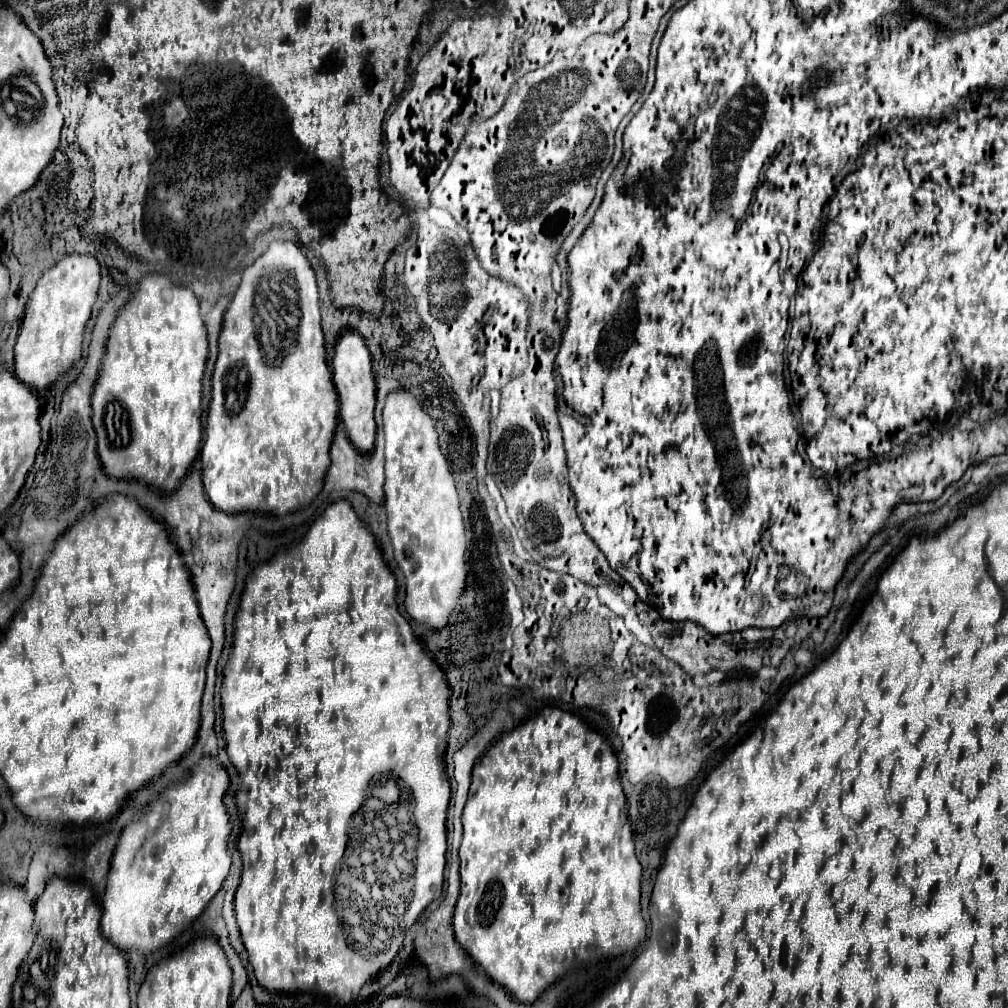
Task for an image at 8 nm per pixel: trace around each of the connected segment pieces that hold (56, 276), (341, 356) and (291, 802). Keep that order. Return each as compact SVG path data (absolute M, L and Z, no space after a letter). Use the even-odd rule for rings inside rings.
M66 255L40 277L30 295L14 347L16 377L30 387L48 389L82 353L84 329L100 285L100 263L92 255Z
M344 329L334 345L332 355L332 379L340 403L340 421L346 427L348 439L362 451L368 453L374 447L374 407L376 407L376 383L372 379L372 361L364 337L356 329Z
M338 499L336 503L328 505L326 511L310 525L308 533L296 543L292 545L288 551L284 553L276 553L270 561L259 565L248 578L246 587L242 591L242 597L240 597L240 605L238 605L238 611L236 611L236 617L234 617L234 633L236 633L236 641L232 643L232 653L230 653L230 661L224 669L224 687L222 687L222 705L224 705L224 735L226 735L226 741L228 741L228 757L230 761L236 765L236 769L240 771L240 791L236 797L238 801L238 809L242 813L242 833L238 837L238 849L240 849L240 855L242 855L242 861L244 861L244 867L242 867L242 877L240 877L240 885L238 885L238 891L236 891L236 917L238 917L238 927L240 927L240 933L242 933L242 941L246 945L246 951L250 955L250 965L254 969L254 975L256 975L256 981L260 987L264 989L276 989L276 991L320 991L320 994L329 996L332 999L336 999L339 1005L349 1006L354 1002L354 999L358 996L360 987L372 979L380 969L384 969L386 965L390 965L390 961L396 957L398 949L402 947L402 939L404 939L404 931L408 927L414 925L414 921L420 917L420 913L426 909L426 905L430 901L434 901L440 891L442 891L442 879L444 879L444 865L446 865L446 809L448 809L448 801L450 801L450 783L448 783L448 777L446 777L446 771L444 771L444 755L446 755L446 743L448 743L448 731L452 729L452 707L448 703L450 699L450 689L448 689L448 679L444 675L444 671L438 667L438 663L434 661L434 657L428 653L428 649L424 645L420 645L420 641L416 639L416 635L412 633L408 621L400 615L398 611L398 605L396 605L396 577L394 573L388 569L384 557L382 557L382 551L380 547L376 545L376 539L372 535L372 531L364 525L364 521L354 513L352 505L344 499ZM376 777L396 777L398 781L402 781L402 793L400 793L400 799L398 803L390 805L388 807L388 817L386 815L374 815L374 817L366 817L366 845L358 845L356 851L348 851L348 823L350 823L350 817L360 809L360 805L364 803L364 799L368 797L368 787L370 781L374 781ZM342 855L348 859L348 865L366 865L370 867L370 871L344 871L340 869L338 871L338 861L342 859ZM334 891L336 893L350 893L350 895L342 895L338 897L336 895L336 911L332 911L332 897L334 897Z

